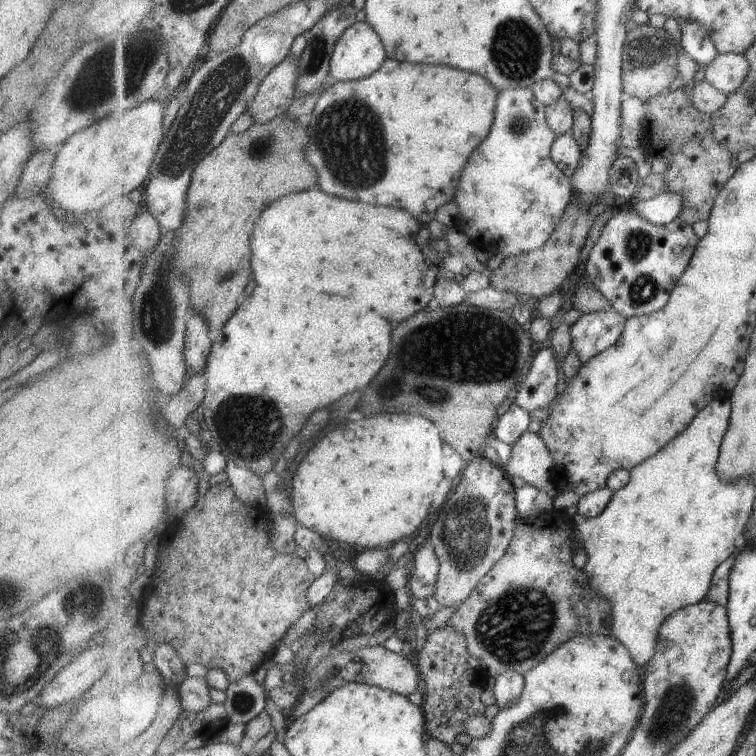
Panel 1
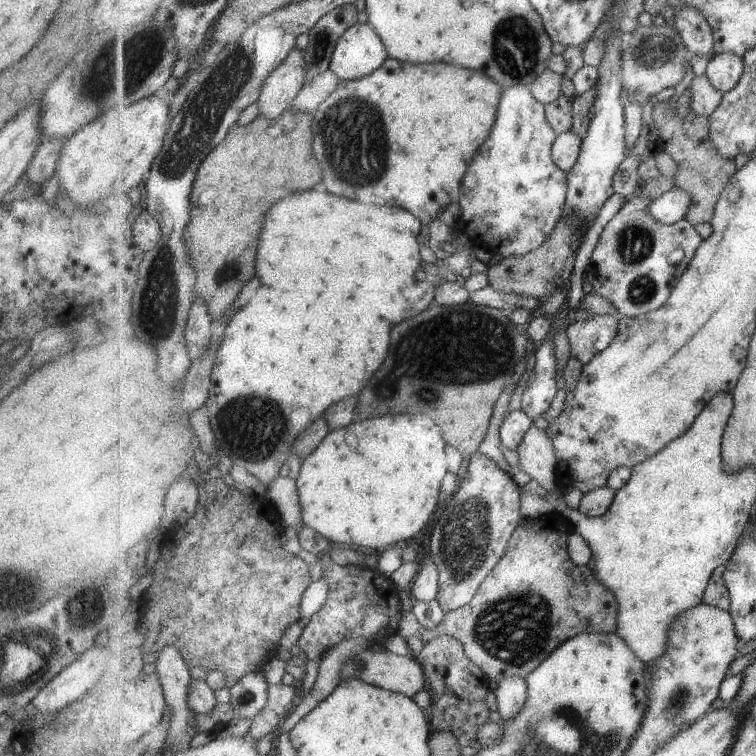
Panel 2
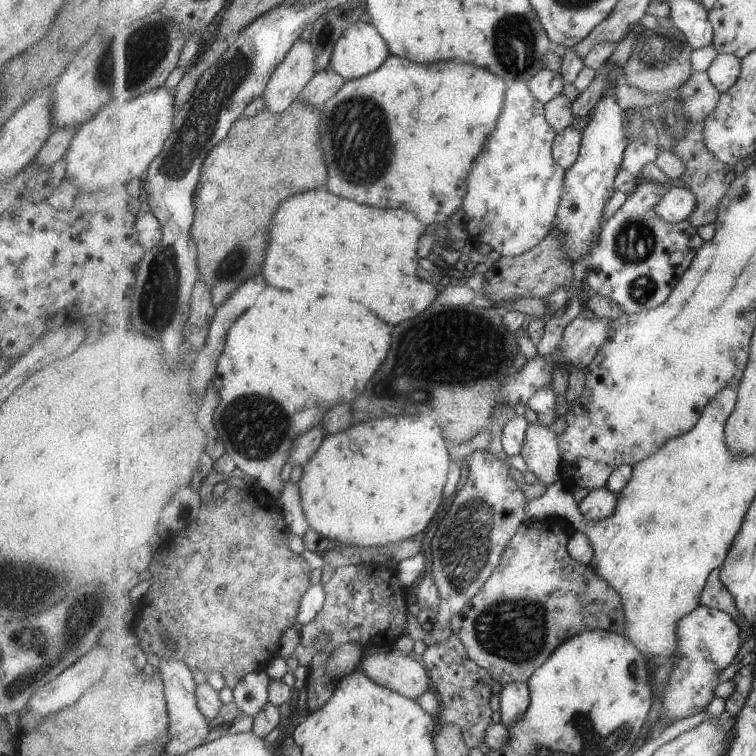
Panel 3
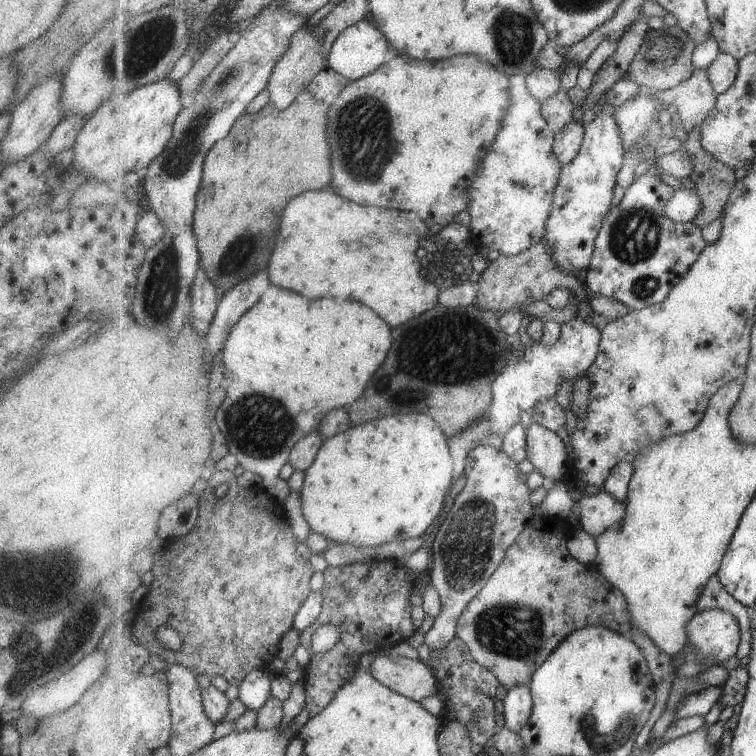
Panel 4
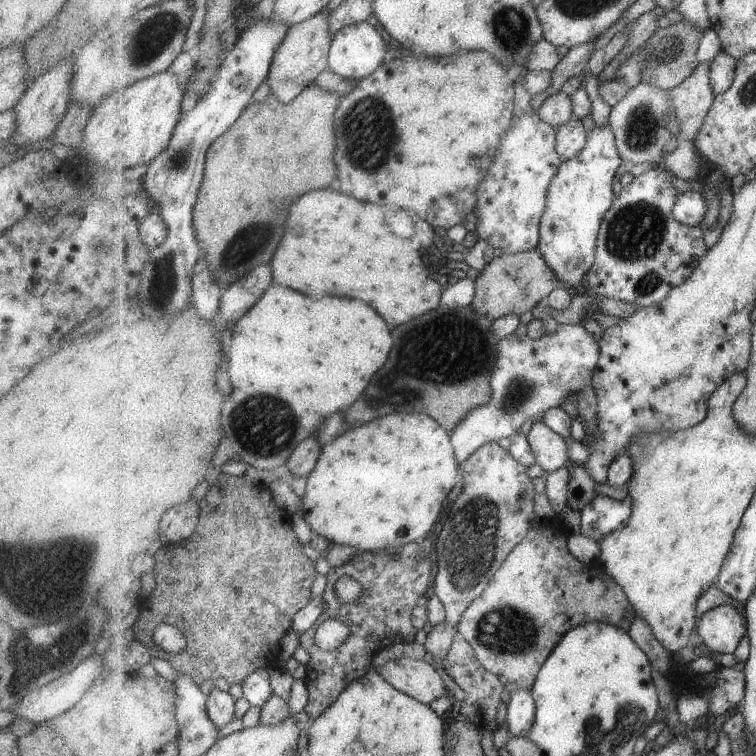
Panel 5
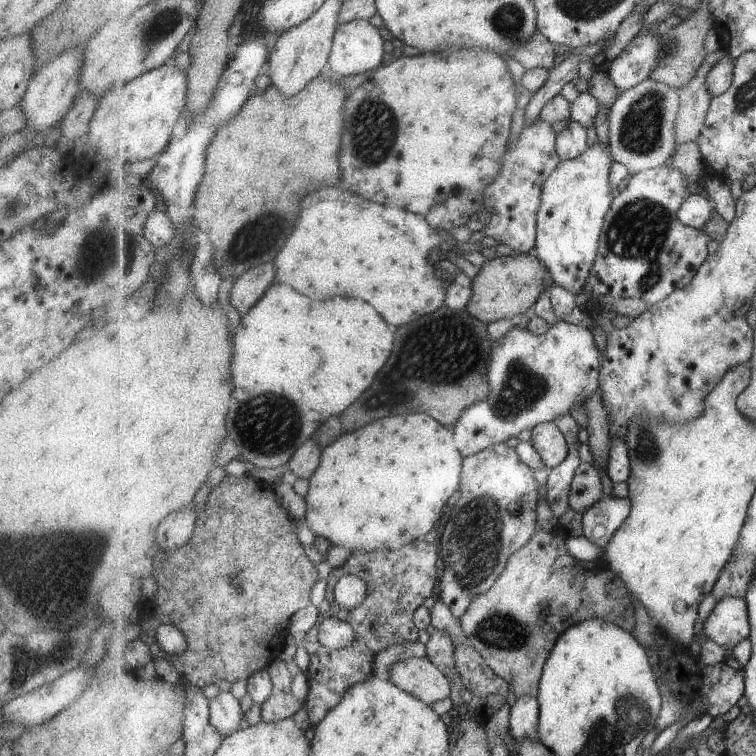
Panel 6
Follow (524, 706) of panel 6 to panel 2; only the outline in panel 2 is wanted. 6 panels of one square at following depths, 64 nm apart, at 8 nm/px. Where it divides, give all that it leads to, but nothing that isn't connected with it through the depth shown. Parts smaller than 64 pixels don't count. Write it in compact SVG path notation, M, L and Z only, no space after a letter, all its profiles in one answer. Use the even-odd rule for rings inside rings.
M508 677L503 679L495 691L501 718L510 719L518 714L528 699L528 684L525 679Z

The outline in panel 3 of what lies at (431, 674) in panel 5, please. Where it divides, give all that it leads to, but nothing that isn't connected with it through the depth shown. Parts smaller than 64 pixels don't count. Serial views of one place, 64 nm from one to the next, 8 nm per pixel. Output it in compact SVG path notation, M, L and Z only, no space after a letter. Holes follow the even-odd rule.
M372 650L361 657L355 671L363 671L377 684L417 700L425 692L434 692L429 669L421 659L396 650Z

